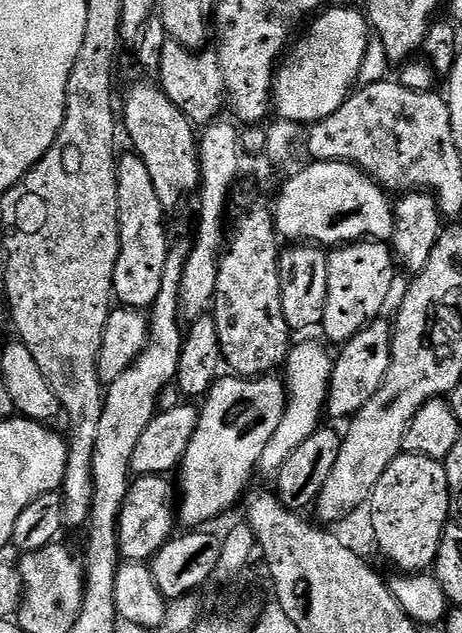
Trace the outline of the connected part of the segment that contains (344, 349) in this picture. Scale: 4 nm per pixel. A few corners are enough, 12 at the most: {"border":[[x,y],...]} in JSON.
{"border":[[390,320],[369,322],[338,350],[328,418],[346,422],[381,391]]}

